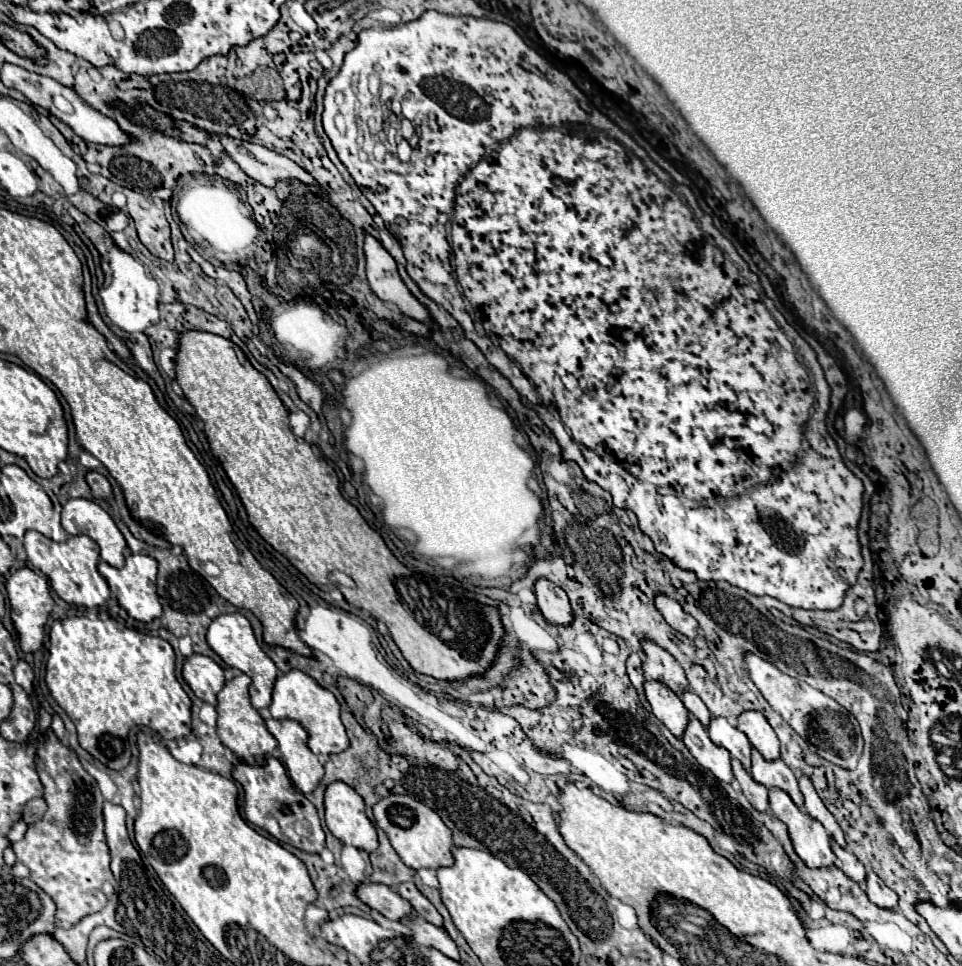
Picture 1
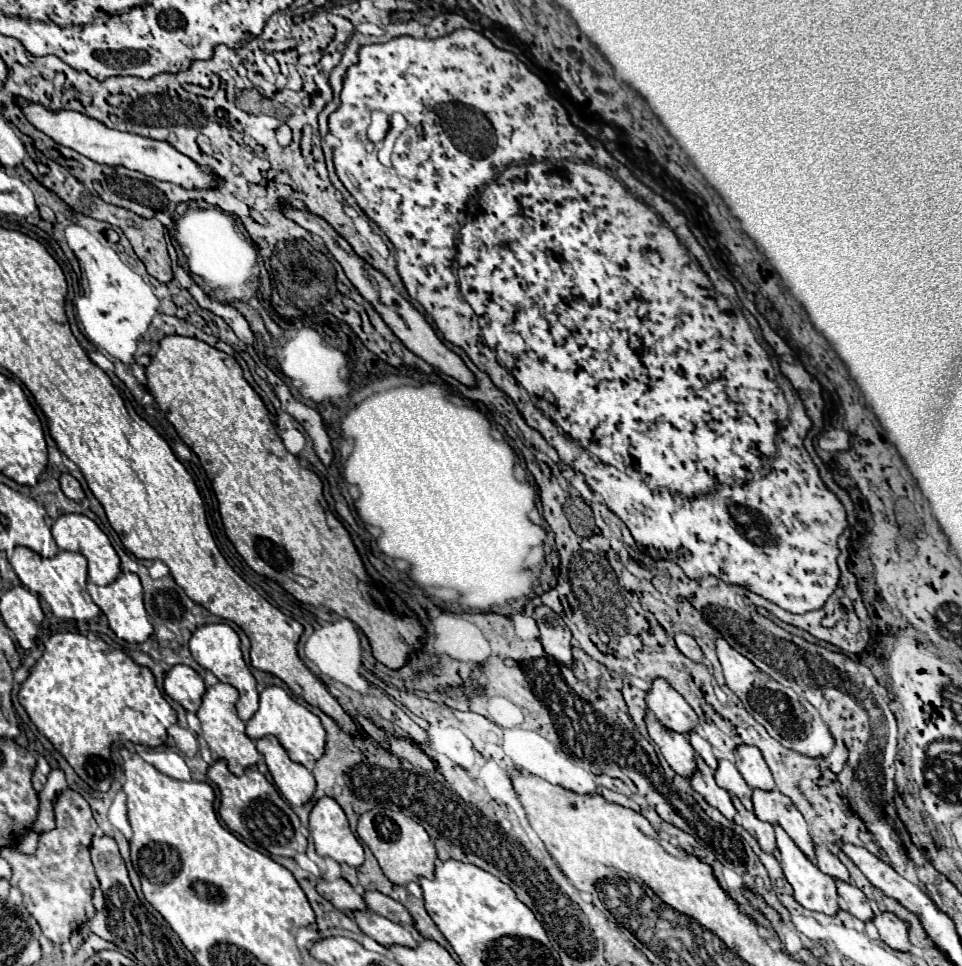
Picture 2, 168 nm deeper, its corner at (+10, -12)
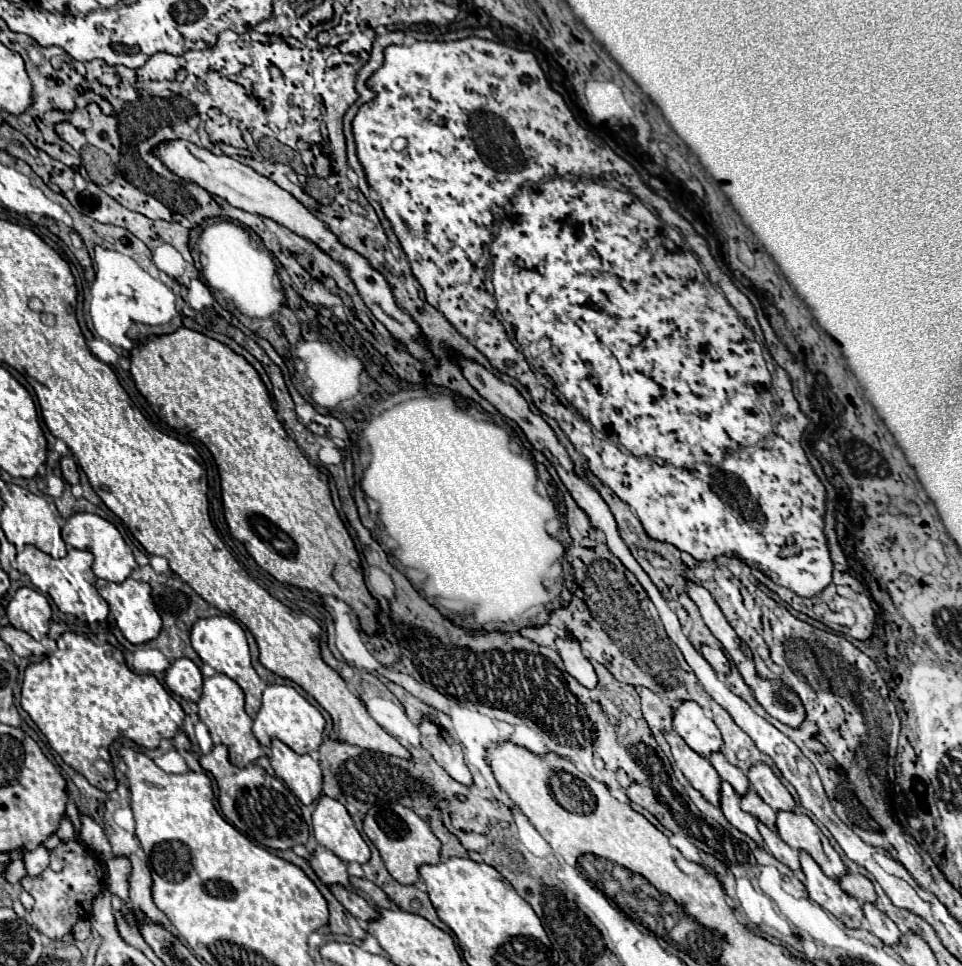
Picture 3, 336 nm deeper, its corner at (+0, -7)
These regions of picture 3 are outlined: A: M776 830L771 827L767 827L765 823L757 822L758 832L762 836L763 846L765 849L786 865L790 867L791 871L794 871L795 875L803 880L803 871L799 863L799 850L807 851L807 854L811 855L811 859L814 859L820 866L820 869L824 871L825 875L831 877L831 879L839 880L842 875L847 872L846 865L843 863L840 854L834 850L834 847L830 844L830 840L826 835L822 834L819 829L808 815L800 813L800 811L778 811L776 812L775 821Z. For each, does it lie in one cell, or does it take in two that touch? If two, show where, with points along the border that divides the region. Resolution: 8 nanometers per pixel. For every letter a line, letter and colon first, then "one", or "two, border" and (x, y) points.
A: two, border (776, 829), (776, 832), (786, 842), (798, 850)

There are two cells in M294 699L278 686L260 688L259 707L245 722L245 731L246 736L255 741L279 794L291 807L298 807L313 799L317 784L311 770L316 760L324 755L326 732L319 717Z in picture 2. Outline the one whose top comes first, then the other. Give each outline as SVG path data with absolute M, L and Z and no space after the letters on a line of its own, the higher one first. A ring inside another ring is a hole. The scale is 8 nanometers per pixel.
M278 686L260 688L259 707L252 718L245 722L246 736L252 741L264 738L264 736L275 736L292 762L302 764L308 771L311 771L316 760L324 755L326 732L319 717L294 699L286 690Z
M275 736L259 738L255 740L255 746L268 766L279 794L291 807L302 806L313 799L317 784L312 771L308 771L302 764L292 762Z

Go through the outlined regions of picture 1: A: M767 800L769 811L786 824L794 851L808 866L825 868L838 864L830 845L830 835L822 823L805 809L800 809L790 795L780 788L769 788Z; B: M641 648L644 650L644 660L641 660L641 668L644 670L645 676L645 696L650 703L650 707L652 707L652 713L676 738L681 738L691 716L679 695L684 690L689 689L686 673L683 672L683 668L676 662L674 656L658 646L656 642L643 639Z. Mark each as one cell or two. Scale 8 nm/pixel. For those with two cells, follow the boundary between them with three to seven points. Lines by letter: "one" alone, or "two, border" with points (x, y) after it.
A: one
B: two, border (645, 679), (657, 679), (678, 694)

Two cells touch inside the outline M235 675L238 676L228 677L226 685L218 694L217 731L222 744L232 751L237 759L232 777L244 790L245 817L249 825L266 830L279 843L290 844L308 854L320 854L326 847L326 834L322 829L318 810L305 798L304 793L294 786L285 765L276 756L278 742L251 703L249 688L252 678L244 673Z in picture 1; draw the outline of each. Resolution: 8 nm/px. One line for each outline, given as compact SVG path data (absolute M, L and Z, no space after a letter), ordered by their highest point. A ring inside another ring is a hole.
M236 673L236 678L228 677L226 685L218 694L217 731L220 741L233 752L237 761L258 767L265 765L267 757L278 752L278 742L270 734L262 716L254 709L251 703L249 688L252 678L244 673Z
M276 754L267 757L265 765L258 767L237 761L232 770L232 777L244 790L245 817L249 825L266 830L275 841L290 844L308 854L320 854L325 850L326 834L322 829L316 806L294 786L285 765Z

